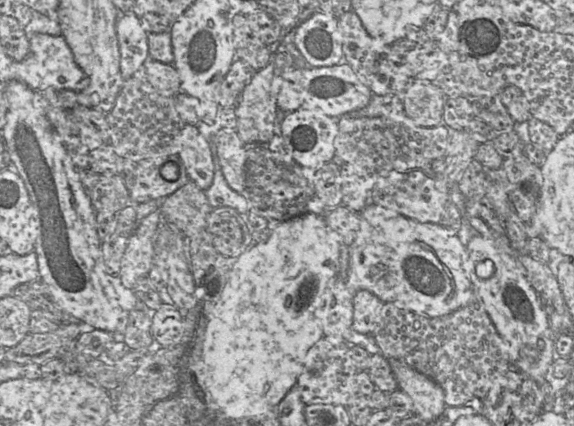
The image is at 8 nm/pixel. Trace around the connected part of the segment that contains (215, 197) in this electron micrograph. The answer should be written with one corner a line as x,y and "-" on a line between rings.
210,141
210,148
213,156
214,177
210,187
205,190
210,206
212,208
231,207
239,214
248,214
250,209
248,199
243,193
236,192
230,188
223,175
216,147
212,141

